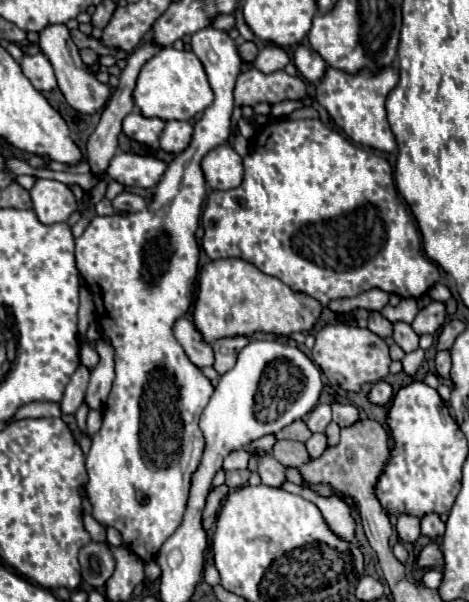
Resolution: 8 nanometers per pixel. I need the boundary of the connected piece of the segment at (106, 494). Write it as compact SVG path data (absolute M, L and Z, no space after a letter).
M214 26L192 34L190 44L192 52L204 64L210 86L214 90L214 102L194 124L194 136L190 146L168 164L168 170L164 172L160 184L154 188L152 200L146 204L144 212L94 216L82 236L76 238L76 266L92 294L96 306L96 324L100 326L102 336L112 342L116 364L116 378L112 384L112 392L106 400L104 422L100 432L92 436L92 448L86 458L86 492L92 504L92 516L100 524L120 530L124 546L140 556L144 562L154 560L164 540L172 536L182 524L188 504L188 492L192 486L192 474L196 472L196 466L200 466L200 458L206 446L204 434L198 426L198 418L214 390L202 370L188 362L184 348L176 342L172 334L172 326L176 318L188 314L196 292L200 248L194 232L198 228L202 200L206 198L206 180L200 168L200 160L212 148L224 144L230 136L234 108L232 92L240 74L242 56L236 42L226 32L216 30Z

